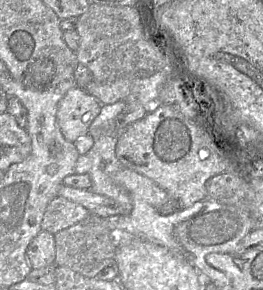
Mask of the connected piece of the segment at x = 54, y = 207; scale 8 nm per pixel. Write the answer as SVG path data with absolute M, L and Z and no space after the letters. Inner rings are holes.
M58 195L47 205L41 222L41 229L54 235L89 215L90 212L85 207Z

